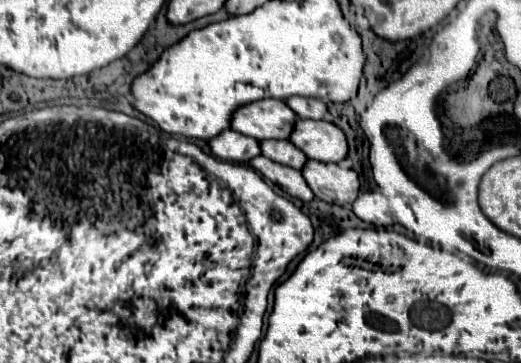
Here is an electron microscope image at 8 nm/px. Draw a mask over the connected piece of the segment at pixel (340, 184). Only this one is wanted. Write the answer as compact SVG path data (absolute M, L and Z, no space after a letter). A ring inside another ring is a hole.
M308 159L302 175L312 193L326 203L352 203L358 197L360 181L356 171L342 169L338 163Z

